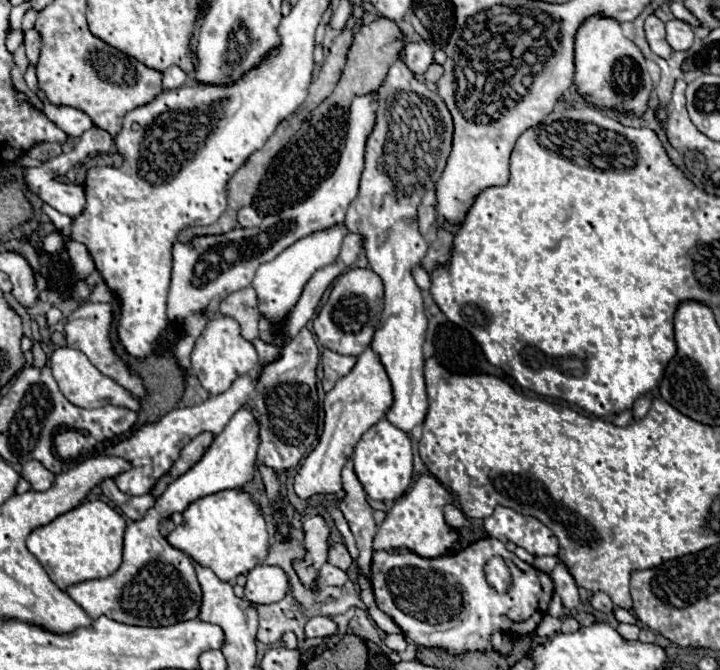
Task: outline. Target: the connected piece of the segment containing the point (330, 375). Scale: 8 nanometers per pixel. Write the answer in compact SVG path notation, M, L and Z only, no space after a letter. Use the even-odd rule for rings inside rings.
M324 351L322 353L322 365L324 365L324 391L330 391L334 387L334 383L338 379L342 379L356 363L356 357L348 357L348 355L340 355L334 351Z

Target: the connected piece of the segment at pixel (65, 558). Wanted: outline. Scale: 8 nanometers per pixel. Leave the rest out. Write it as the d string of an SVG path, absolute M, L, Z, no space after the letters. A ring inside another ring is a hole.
M82 501L78 507L58 515L48 525L36 527L28 535L30 553L42 563L48 577L62 589L88 579L104 579L112 575L122 563L122 537L126 521L108 503Z

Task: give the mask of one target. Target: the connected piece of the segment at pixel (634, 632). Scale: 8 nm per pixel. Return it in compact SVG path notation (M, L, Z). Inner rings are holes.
M620 623L618 625L618 633L628 639L628 641L636 641L638 639L638 633L640 633L640 627L638 625L630 625L630 623Z

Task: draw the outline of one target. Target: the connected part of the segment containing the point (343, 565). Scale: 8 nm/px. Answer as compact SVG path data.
M338 543L328 551L328 563L342 569L342 571L348 571L348 567L352 565L352 557L350 557L344 543Z

